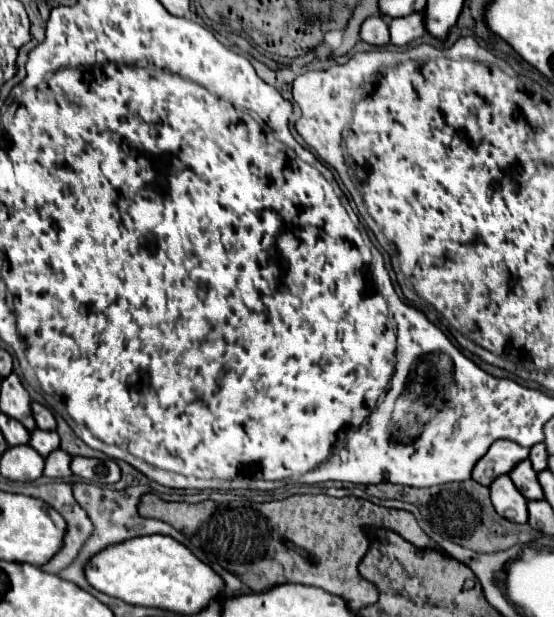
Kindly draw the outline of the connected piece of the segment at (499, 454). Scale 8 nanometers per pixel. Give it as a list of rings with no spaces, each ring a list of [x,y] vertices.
[[[508,439],[494,441],[488,453],[476,463],[472,471],[472,479],[488,487],[496,477],[510,473],[528,455],[530,455],[530,449],[520,447],[514,441],[508,441]]]

